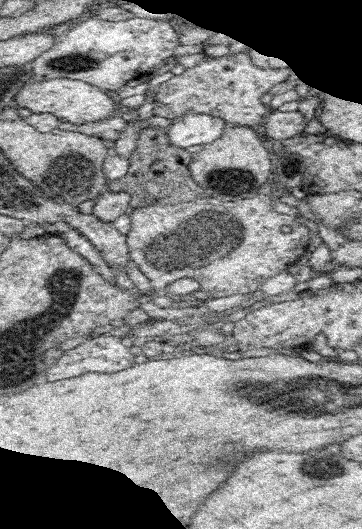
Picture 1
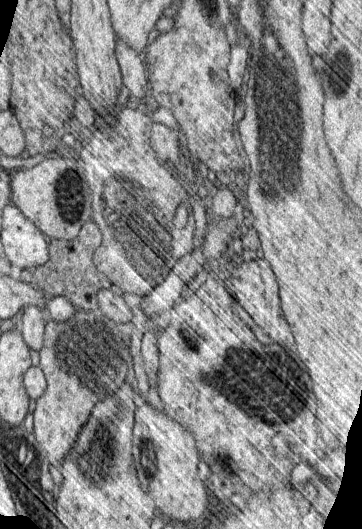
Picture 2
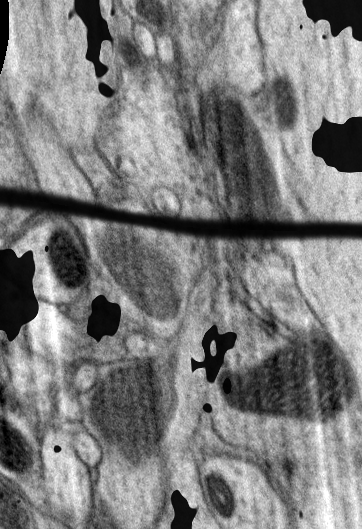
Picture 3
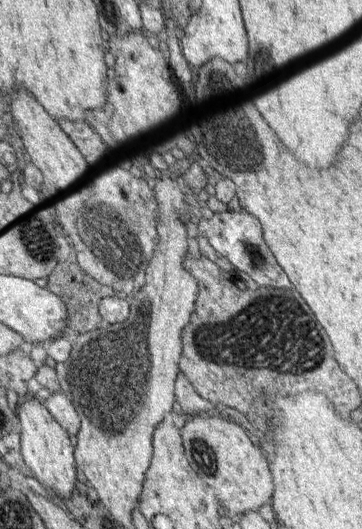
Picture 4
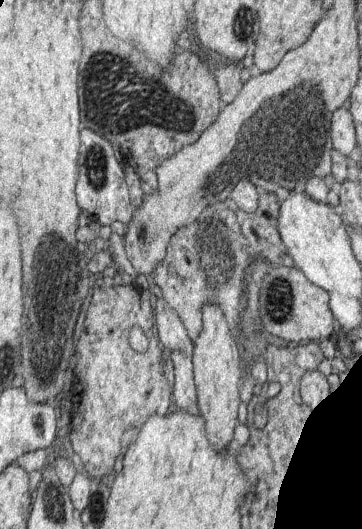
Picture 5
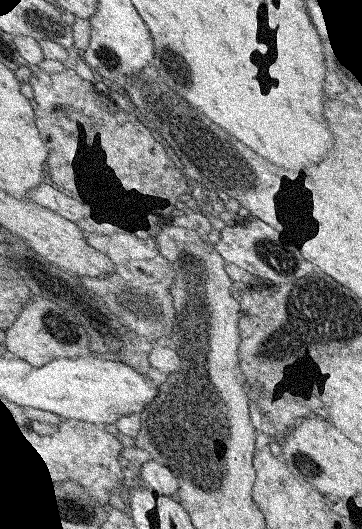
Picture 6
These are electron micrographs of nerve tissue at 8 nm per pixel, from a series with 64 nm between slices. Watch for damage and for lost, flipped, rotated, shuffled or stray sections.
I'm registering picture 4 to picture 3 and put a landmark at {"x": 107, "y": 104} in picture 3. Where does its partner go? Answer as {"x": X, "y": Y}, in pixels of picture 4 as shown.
{"x": 95, "y": 73}

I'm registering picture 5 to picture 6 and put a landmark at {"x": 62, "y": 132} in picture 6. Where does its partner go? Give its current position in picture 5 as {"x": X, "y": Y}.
{"x": 127, "y": 416}

